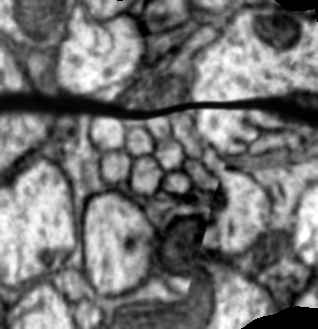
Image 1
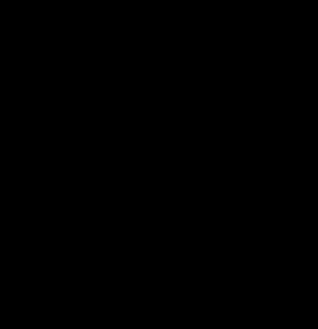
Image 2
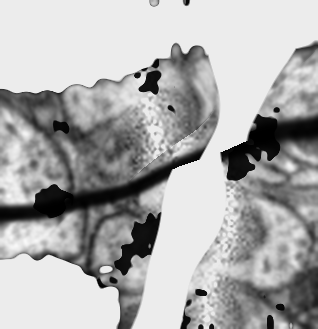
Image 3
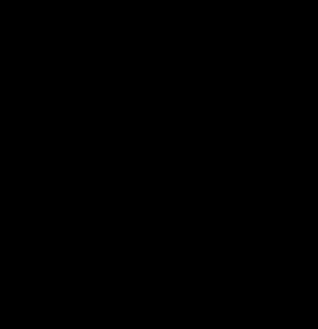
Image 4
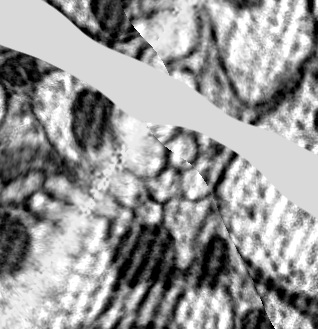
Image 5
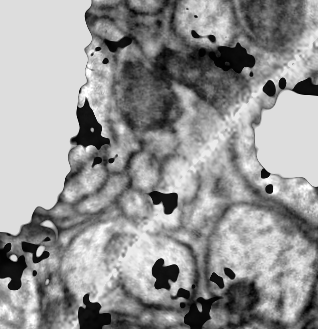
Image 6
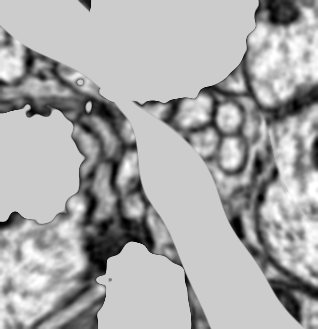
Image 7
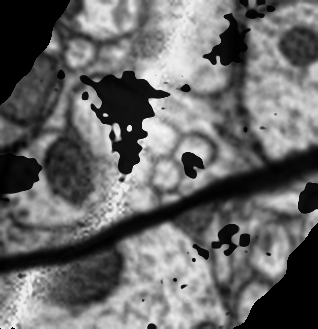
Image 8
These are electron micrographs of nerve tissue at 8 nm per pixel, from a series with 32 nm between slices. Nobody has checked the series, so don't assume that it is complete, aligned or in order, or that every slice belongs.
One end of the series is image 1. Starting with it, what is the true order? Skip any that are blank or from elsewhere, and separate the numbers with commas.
1, 3, 8, 7, 5, 6

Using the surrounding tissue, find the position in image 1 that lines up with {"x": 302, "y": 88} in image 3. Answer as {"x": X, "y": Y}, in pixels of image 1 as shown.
{"x": 238, "y": 69}

